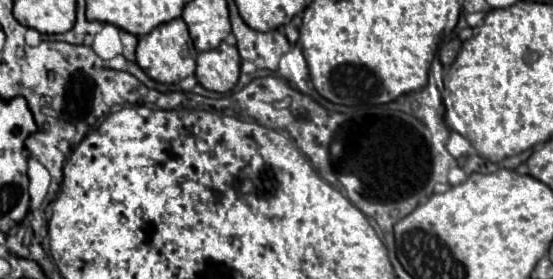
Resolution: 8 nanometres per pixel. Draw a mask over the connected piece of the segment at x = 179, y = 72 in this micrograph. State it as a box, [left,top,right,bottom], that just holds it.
[137,18,197,84]

